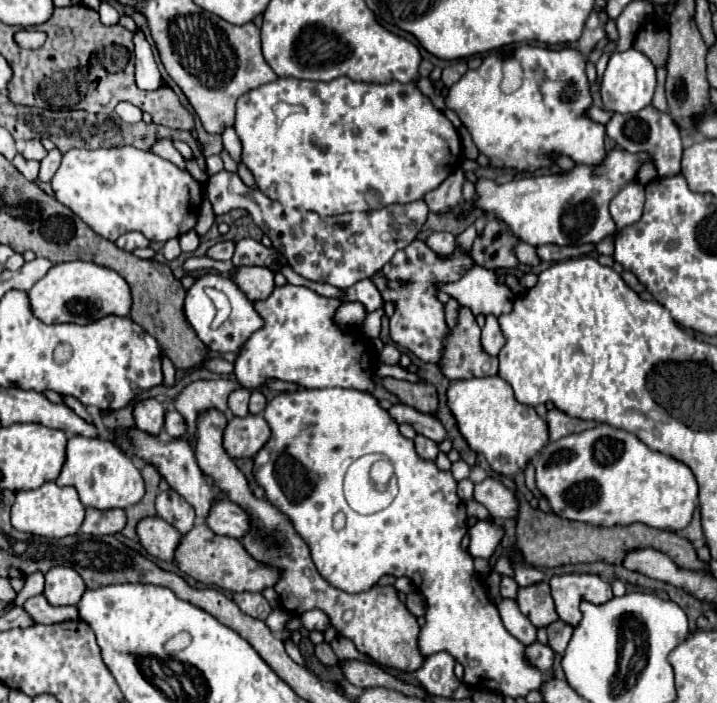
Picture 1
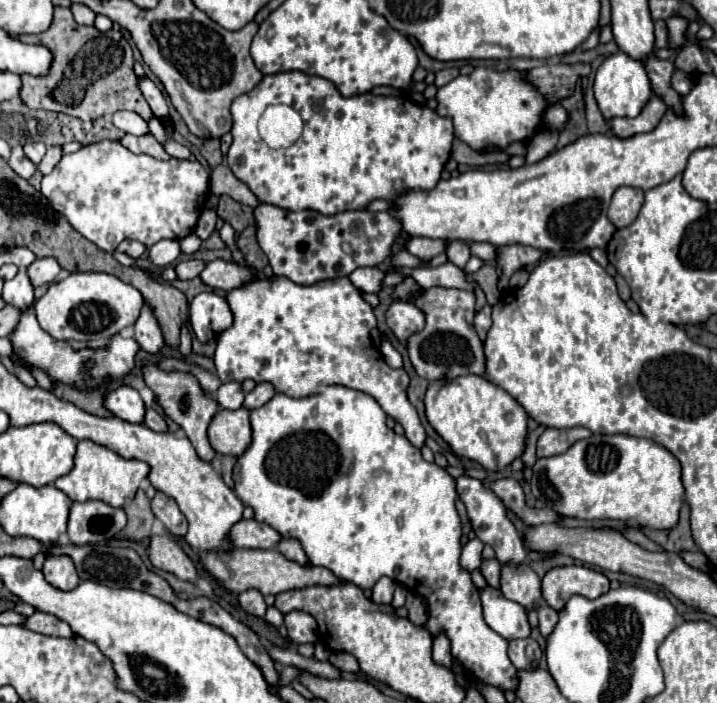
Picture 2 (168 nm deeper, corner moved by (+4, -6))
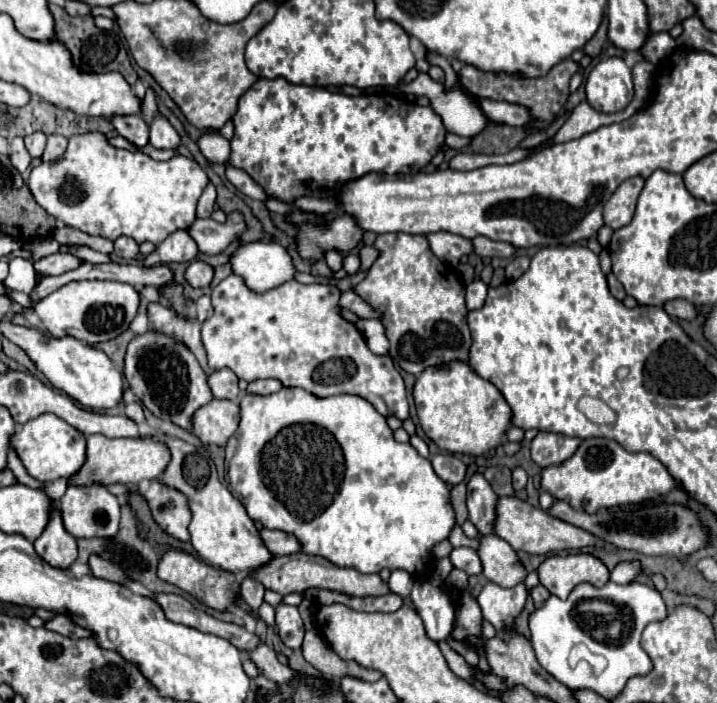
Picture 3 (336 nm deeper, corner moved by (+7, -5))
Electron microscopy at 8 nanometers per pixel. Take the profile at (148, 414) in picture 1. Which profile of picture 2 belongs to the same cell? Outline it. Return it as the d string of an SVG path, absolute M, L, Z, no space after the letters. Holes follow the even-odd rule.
M120 386L112 392L108 392L106 408L114 416L118 416L130 424L142 424L142 420L146 416L146 406L144 406L140 394L130 386Z

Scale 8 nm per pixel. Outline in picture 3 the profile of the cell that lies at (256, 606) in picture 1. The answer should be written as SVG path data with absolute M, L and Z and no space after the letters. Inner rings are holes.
M245 577L241 581L241 597L251 611L259 609L259 605L263 603L263 593L265 593L265 587L255 577Z

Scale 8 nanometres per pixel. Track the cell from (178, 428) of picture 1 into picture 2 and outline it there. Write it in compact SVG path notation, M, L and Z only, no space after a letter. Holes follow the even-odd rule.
M146 408L146 426L154 432L168 432L166 420L154 408Z

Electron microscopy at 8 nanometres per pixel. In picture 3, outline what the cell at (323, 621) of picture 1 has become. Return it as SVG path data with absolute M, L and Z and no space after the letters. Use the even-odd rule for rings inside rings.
M279 603L275 607L275 625L277 625L277 633L279 633L281 641L287 647L291 647L291 649L301 647L305 629L303 629L303 621L301 621L301 615L299 615L297 607Z

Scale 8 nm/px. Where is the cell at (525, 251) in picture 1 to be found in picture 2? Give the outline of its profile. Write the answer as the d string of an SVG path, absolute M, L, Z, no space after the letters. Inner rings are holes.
M470 242L470 250L472 250L472 254L480 256L484 262L486 260L498 260L498 248L494 244L474 244L474 242Z

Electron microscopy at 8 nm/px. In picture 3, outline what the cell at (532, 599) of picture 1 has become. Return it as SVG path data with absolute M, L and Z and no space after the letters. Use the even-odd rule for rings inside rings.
M495 533L479 535L477 555L481 559L483 577L501 587L513 587L527 575L513 547Z

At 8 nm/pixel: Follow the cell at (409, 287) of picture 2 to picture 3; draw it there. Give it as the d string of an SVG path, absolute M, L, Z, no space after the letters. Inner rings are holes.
M385 233L377 235L373 245L379 257L353 291L381 313L379 321L389 339L389 357L413 375L431 365L445 365L455 359L467 361L471 333L467 327L465 285L457 271L431 253L423 235Z

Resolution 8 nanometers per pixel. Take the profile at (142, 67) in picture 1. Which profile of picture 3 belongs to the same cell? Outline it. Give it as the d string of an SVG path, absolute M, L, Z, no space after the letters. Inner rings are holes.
M157 113L151 123L149 145L153 145L155 149L177 149L181 145L181 137L161 113Z

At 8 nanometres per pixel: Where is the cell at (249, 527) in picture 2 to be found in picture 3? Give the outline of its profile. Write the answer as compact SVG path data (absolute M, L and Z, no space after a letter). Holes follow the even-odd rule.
M263 529L261 531L261 539L265 541L267 549L275 555L291 555L301 551L299 541L295 539L295 535L289 537L289 533L285 531L271 531L271 529Z

